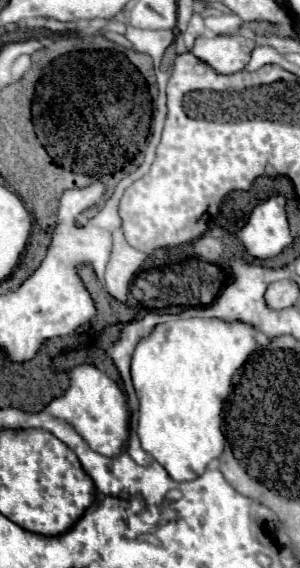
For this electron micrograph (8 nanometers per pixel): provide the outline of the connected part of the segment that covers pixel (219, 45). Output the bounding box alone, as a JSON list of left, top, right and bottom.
[192,34,256,74]

